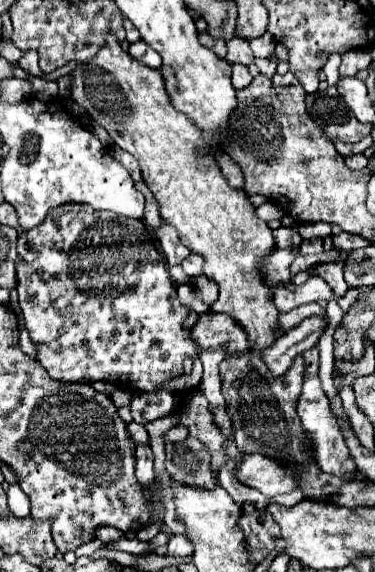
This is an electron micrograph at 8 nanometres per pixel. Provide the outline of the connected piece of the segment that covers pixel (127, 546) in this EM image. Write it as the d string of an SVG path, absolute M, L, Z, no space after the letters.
M120 539L120 541L112 541L106 545L106 549L122 549L126 553L132 555L148 555L148 543L142 543L138 539Z

